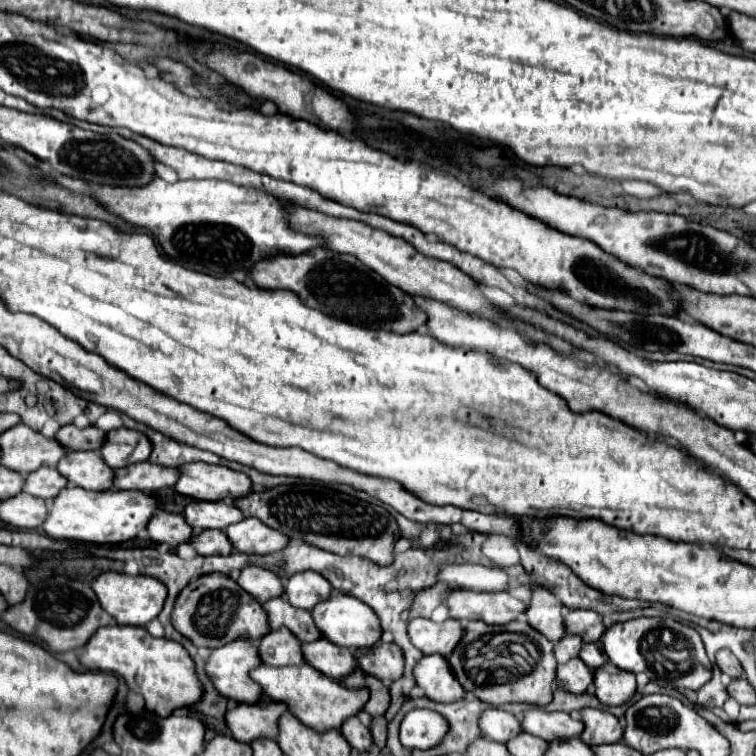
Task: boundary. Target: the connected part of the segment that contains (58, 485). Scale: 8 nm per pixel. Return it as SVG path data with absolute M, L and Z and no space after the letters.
M41 467L27 475L27 483L23 491L41 497L45 501L53 501L55 495L59 495L59 491L67 485L69 481L55 467Z

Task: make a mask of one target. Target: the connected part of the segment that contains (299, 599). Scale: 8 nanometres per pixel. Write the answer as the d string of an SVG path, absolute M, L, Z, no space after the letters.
M315 571L295 573L293 577L289 577L285 581L287 601L293 607L307 609L307 611L311 611L317 603L325 601L331 595L331 591L333 591L331 583L323 575L319 575Z

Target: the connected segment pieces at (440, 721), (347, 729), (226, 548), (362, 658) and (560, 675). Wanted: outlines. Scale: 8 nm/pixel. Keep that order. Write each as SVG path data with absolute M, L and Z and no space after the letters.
M413 709L401 723L401 743L409 749L437 747L449 731L449 723L443 715L431 709Z
M357 717L347 719L347 721L341 725L339 731L341 731L343 737L351 743L351 747L357 749L357 751L369 751L371 745L373 745L373 737L371 737L369 727L365 727Z
M201 531L195 533L195 539L189 541L199 555L229 555L233 545L223 531Z
M379 643L379 647L357 651L357 659L363 671L375 675L385 683L393 683L403 675L405 657L395 643Z
M571 659L569 663L557 667L557 687L569 693L583 693L591 683L593 671L581 659Z

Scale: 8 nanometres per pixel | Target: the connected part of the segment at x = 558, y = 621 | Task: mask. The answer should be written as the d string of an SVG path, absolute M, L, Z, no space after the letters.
M535 587L527 609L527 621L539 633L547 635L547 639L559 641L565 635L563 609L565 605L551 591L543 587Z

